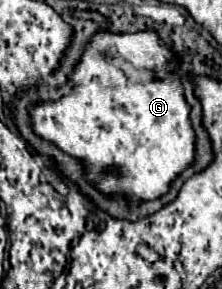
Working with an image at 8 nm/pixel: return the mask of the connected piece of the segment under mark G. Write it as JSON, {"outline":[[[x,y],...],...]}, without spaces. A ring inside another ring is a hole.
{"outline":[[[105,30],[95,34],[85,48],[81,66],[71,72],[71,80],[75,82],[71,92],[57,102],[31,108],[35,132],[55,142],[67,154],[81,158],[87,166],[87,178],[95,182],[101,192],[123,194],[131,204],[159,198],[169,190],[171,180],[193,162],[195,148],[183,88],[179,82],[169,82],[153,74],[153,68],[161,66],[171,56],[173,52],[161,42],[157,32],[113,34]]]}

